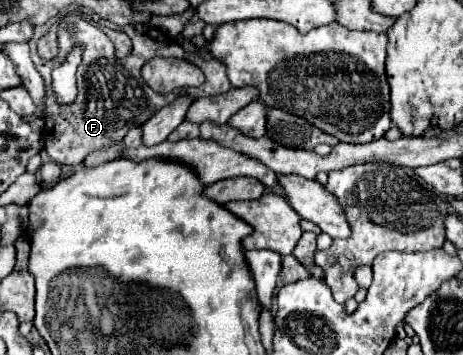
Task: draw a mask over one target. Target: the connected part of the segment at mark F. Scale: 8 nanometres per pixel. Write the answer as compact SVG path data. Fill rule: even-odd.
M75 16L73 22L77 24L77 34L69 34L65 32L65 24L59 26L59 54L53 60L43 60L37 56L35 44L41 38L41 34L48 32L49 28L56 22L56 17L49 19L43 26L35 28L33 38L29 40L29 48L31 48L31 58L35 62L35 68L41 72L41 76L45 78L45 90L47 90L47 112L49 118L45 122L47 132L43 132L43 148L47 152L47 156L57 162L57 164L79 164L85 160L85 156L89 152L93 152L95 148L107 148L111 144L119 144L123 142L125 134L131 128L139 128L143 126L157 110L161 110L163 106L167 106L167 102L171 102L175 96L171 94L155 94L141 78L139 70L141 66L155 58L155 56L165 56L165 58L185 58L187 62L193 62L195 66L199 66L205 74L205 84L201 86L201 96L215 96L215 94L223 94L231 88L229 80L227 80L227 68L223 62L219 62L215 56L211 56L211 52L203 46L197 48L197 52L187 52L183 50L175 40L171 40L167 34L163 34L161 30L149 26L149 24L129 24L125 28L121 28L133 42L133 52L131 56L117 60L115 56L115 48L111 44L111 40L107 38L107 34L103 34L99 30L97 24L83 20L81 16ZM73 40L81 40L81 44L85 46L85 58L77 70L77 98L71 106L59 106L53 90L51 90L51 70L55 68L55 64L59 64L65 58L65 50L71 50Z

